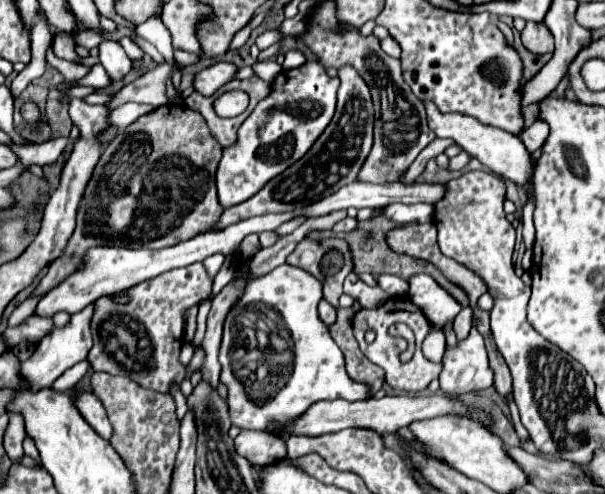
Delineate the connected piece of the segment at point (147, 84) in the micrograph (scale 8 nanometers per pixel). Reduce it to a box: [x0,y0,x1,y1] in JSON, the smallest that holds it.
[108,60,182,108]

